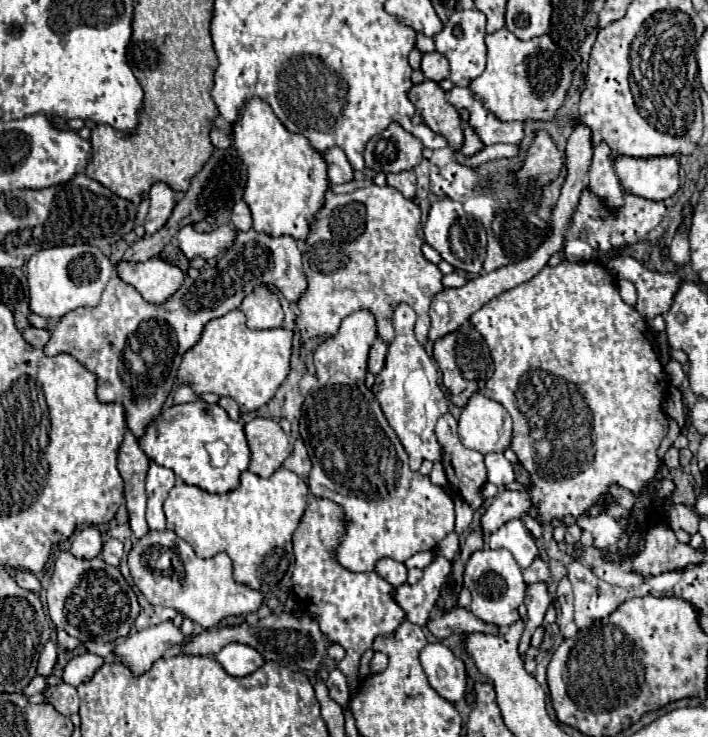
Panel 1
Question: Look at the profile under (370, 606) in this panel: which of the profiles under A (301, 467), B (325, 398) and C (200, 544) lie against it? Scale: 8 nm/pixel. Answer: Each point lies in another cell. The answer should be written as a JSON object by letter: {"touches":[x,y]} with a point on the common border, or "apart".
{"A":"apart","B":{"touches":[341,535]},"C":{"touches":[295,531]}}

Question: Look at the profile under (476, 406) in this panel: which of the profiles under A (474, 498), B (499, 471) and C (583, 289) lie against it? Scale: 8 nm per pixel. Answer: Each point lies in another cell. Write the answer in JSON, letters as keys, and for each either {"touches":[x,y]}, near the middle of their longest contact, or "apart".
{"A":{"touches":[463,444]},"B":{"touches":[494,452]},"C":{"touches":[505,410]}}

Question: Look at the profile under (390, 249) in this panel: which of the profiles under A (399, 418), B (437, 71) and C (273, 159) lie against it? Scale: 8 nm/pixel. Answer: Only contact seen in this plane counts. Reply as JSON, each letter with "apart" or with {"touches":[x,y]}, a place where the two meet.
{"A":{"touches":[414,324]},"B":"apart","C":{"touches":[315,215]}}

